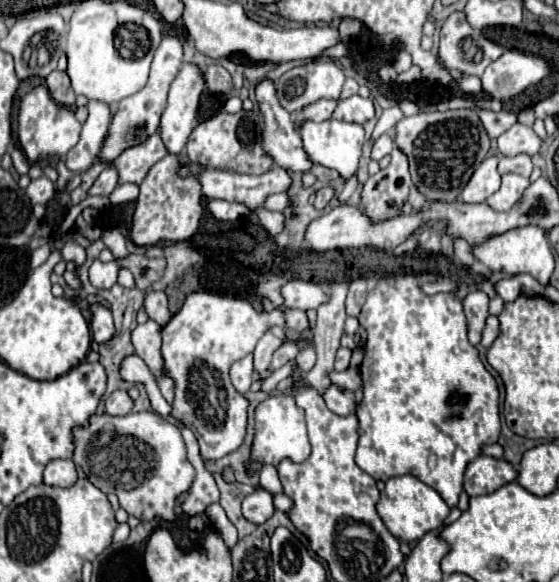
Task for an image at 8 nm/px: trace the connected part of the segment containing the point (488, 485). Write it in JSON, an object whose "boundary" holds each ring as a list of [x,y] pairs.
{"boundary":[[[478,456],[472,460],[464,474],[464,490],[468,496],[490,494],[500,486],[516,480],[516,470],[506,460],[496,460],[490,456]]]}

